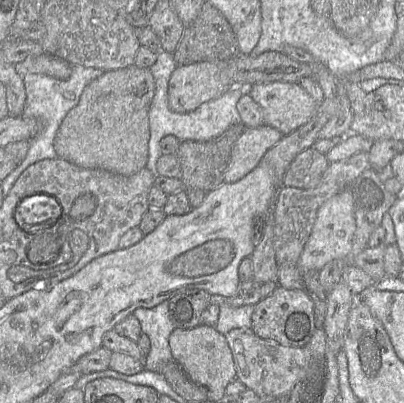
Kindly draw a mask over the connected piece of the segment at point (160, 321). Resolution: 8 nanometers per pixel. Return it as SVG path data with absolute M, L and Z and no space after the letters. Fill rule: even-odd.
M165 300L151 308L136 308L132 314L139 320L142 333L150 339L150 350L144 356L144 367L160 372L166 363L174 360L169 336L175 327L169 316L169 302Z

